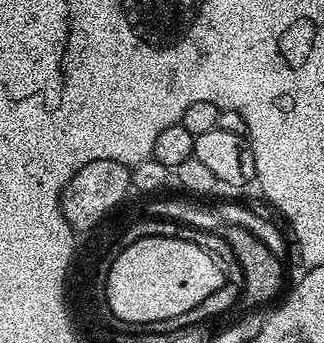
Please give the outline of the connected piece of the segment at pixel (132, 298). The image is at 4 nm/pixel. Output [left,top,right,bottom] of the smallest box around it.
[107,235,226,325]

